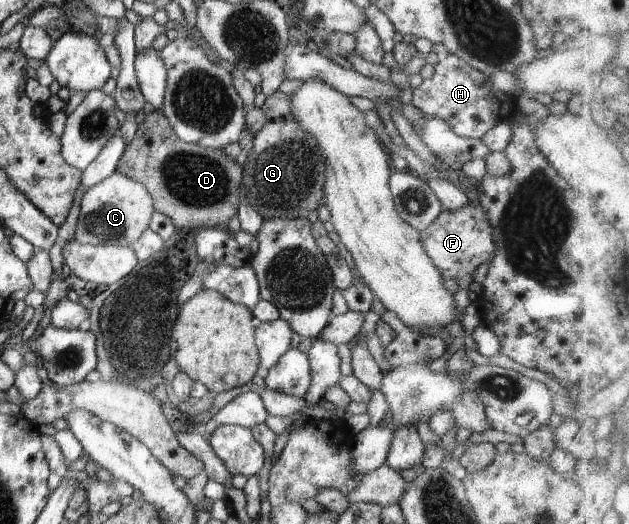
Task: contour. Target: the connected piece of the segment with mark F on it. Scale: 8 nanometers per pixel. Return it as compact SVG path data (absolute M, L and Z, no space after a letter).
M479 200L455 211L443 210L432 224L419 233L426 254L442 273L443 279L455 280L460 289L468 290L474 271L484 262L491 263L497 251L489 216Z

